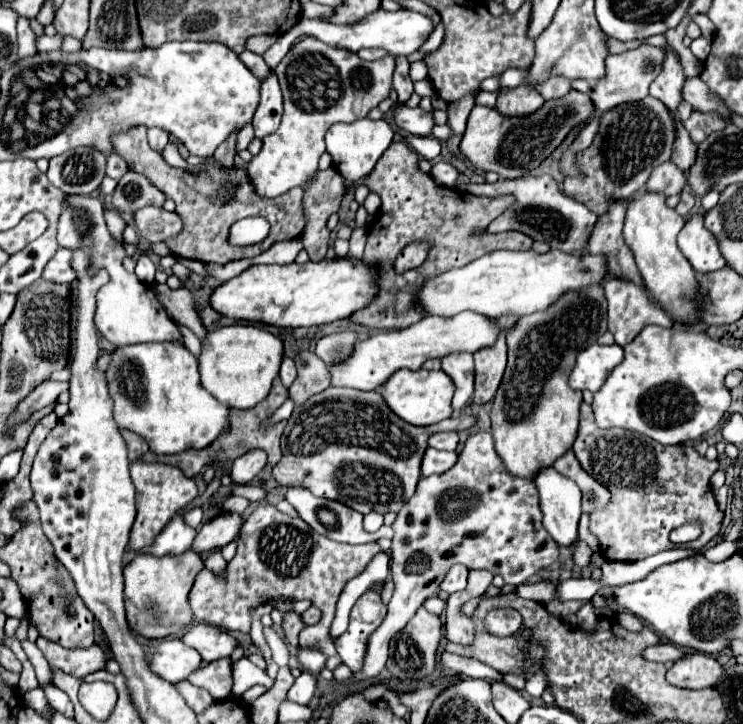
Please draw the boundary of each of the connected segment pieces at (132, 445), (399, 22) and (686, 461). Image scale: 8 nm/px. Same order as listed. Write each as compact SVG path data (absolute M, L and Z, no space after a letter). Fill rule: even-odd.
M122 430L122 438L126 440L126 446L128 446L128 458L130 458L130 460L138 460L138 458L142 458L142 456L148 452L146 440L140 438L138 434L128 432L128 430Z
M378 10L374 14L370 14L368 18L350 24L350 26L336 26L336 24L326 24L316 19L302 18L295 26L293 26L286 34L278 36L277 41L264 53L264 60L271 69L274 69L288 53L292 45L294 45L303 36L313 36L322 40L328 46L334 48L344 48L350 52L358 52L362 48L384 48L388 50L392 56L408 56L416 50L420 50L420 46L428 40L428 36L432 34L434 24L428 16L420 14L420 12L412 12L412 10L398 10L398 12L386 12L386 10Z
M582 404L580 408L580 428L576 442L572 446L576 458L580 460L582 468L600 484L604 484L610 494L612 502L590 514L590 532L600 540L602 556L606 560L620 560L620 562L636 562L642 558L648 558L652 554L658 554L662 550L672 550L676 548L670 540L668 534L688 522L688 520L702 520L704 522L704 546L712 542L718 532L720 524L724 518L724 512L716 506L716 498L710 488L710 476L718 470L718 460L706 460L700 456L692 446L688 444L676 444L676 446L662 446L652 438L646 438L644 434L632 436L628 430L600 430L594 422L592 406Z

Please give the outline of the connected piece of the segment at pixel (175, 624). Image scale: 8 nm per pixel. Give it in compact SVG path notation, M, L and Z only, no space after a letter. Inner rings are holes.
M192 550L178 556L150 556L138 554L132 562L124 566L124 604L130 630L144 638L164 638L168 634L178 634L192 620L192 610L188 606L188 592L196 574L204 568L200 556Z

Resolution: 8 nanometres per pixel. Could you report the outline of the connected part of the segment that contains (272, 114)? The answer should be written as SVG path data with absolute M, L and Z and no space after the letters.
M272 74L262 82L262 98L252 120L256 138L264 138L278 130L280 116L282 116L282 92L276 76Z

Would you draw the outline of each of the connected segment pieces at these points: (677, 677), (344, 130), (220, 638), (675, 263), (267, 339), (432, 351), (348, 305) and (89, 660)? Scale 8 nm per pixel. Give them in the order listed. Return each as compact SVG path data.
M694 652L686 654L686 658L680 658L674 662L674 666L666 672L666 680L678 688L710 688L714 686L724 672L724 666L710 654Z
M364 118L364 120L358 120L358 122L350 122L350 124L334 124L326 132L326 150L332 156L338 172L346 180L358 182L358 180L362 180L364 176L368 176L372 172L378 158L392 144L392 136L394 136L394 130L390 128L390 124L386 120L368 120L368 118Z
M192 624L182 636L182 642L198 650L204 662L212 662L212 660L230 656L232 650L238 646L236 638L226 634L222 628L206 626L206 624Z
M640 190L630 198L624 222L624 242L630 246L638 272L654 300L666 308L680 324L696 324L696 272L676 246L676 236L684 226L684 218L666 206L666 196L650 190Z
M252 324L218 328L202 340L202 352L198 356L200 386L218 400L226 402L230 408L248 410L268 396L272 380L280 370L282 356L282 342L268 330Z
M460 312L454 318L438 318L438 316L426 316L420 322L394 330L394 332L380 332L370 336L368 340L356 342L350 358L342 364L330 364L330 384L332 386L346 386L346 388L358 388L358 390L378 390L384 386L386 378L394 374L396 370L408 368L418 370L426 360L430 358L442 358L452 352L476 352L484 346L492 346L500 330L510 330L518 322L518 316L502 316L498 320L484 318L474 312Z
M334 258L306 264L294 262L286 266L258 264L220 284L210 294L210 306L218 314L232 320L260 322L278 328L298 328L348 318L352 312L368 306L376 292L376 270L364 266L362 260L352 262L352 258Z
M38 636L36 646L42 650L52 670L62 670L64 674L72 674L76 678L84 678L86 674L102 670L106 664L106 656L98 646L68 650L42 636Z

